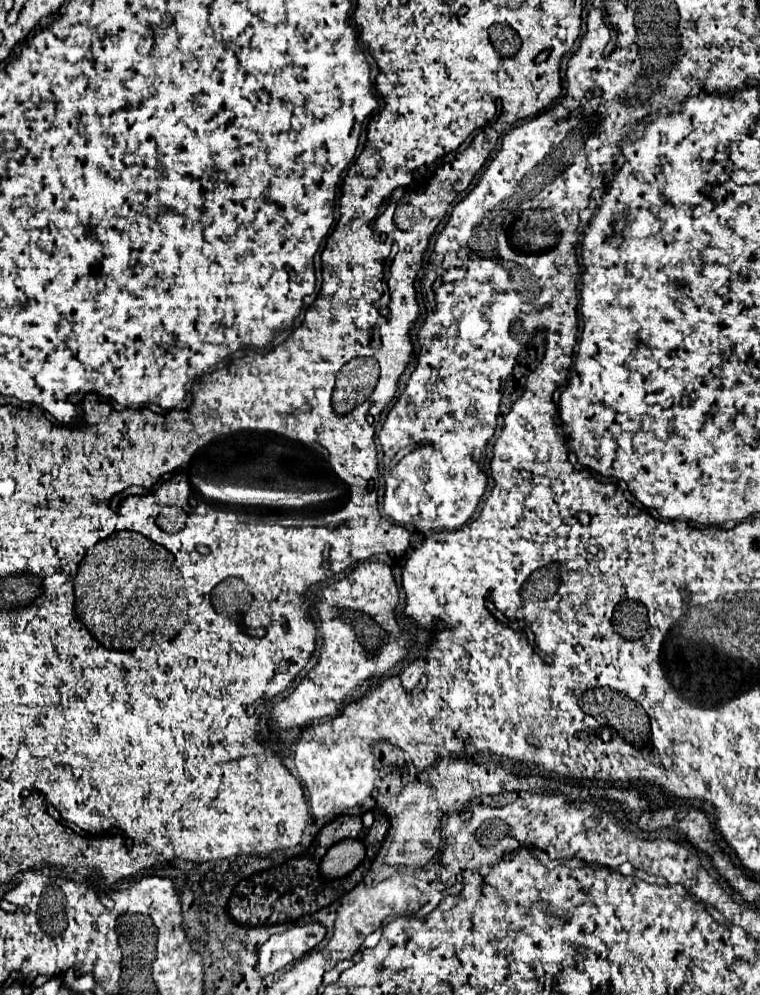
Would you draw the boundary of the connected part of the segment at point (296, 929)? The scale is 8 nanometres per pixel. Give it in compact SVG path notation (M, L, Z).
M320 923L294 925L280 935L272 935L258 951L256 971L266 977L292 965L304 953L314 949L324 939L324 935L326 929Z

